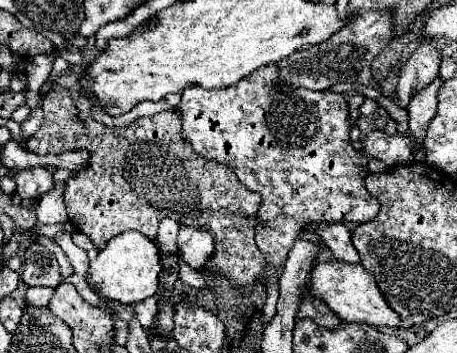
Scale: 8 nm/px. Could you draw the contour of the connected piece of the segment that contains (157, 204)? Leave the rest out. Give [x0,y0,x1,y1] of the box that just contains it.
[27,87,265,285]

